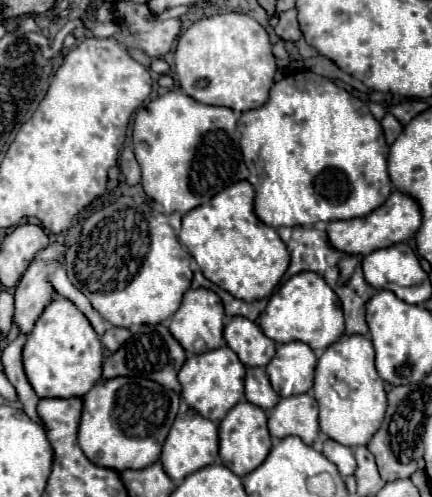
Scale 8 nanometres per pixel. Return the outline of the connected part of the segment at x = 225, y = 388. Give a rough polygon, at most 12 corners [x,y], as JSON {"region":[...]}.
{"region":[[230,347],[190,355],[184,401],[220,423],[244,399],[246,367]]}

